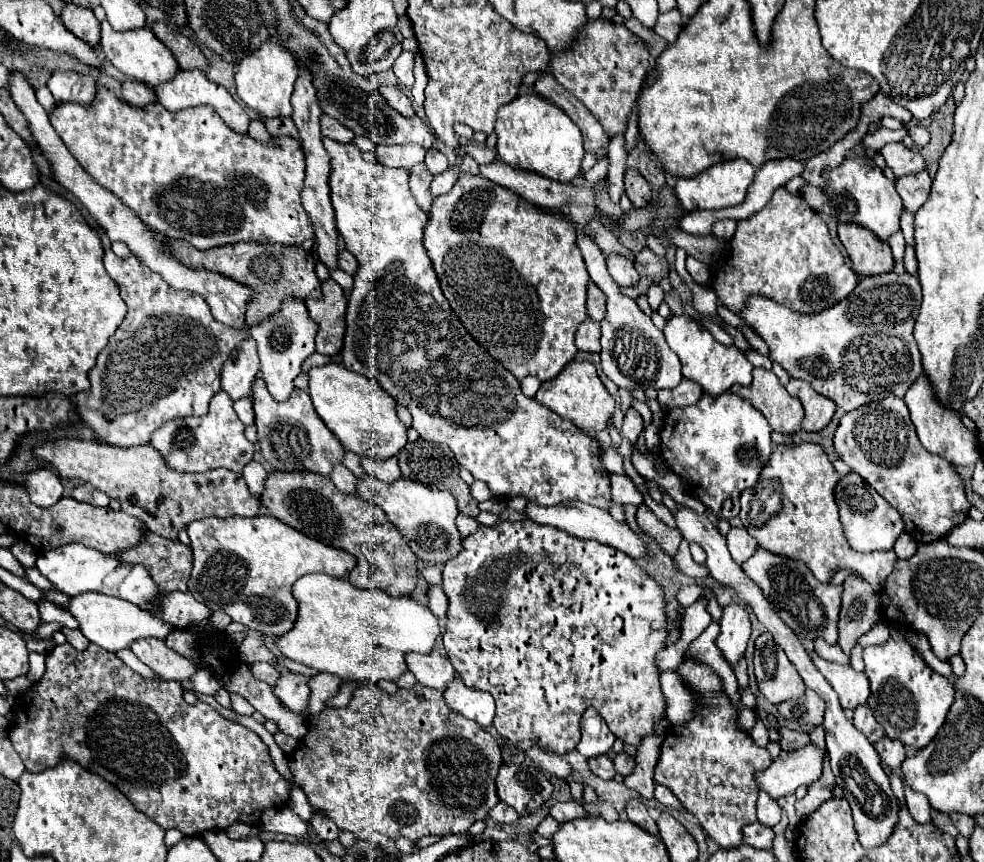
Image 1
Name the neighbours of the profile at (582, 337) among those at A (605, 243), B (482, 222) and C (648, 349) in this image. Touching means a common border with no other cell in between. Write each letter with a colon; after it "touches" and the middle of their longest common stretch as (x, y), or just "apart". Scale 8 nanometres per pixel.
A: apart
B: touches (576, 330)
C: touches (600, 337)

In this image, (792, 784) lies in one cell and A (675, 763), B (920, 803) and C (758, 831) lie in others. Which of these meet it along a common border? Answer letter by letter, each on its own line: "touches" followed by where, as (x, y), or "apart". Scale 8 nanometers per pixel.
A: touches (760, 772)
B: apart
C: apart

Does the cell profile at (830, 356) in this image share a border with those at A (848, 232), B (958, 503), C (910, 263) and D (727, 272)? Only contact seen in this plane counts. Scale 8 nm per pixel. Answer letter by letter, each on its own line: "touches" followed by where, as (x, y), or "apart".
A: touches (876, 274)
B: touches (876, 400)
C: touches (909, 273)
D: touches (793, 309)

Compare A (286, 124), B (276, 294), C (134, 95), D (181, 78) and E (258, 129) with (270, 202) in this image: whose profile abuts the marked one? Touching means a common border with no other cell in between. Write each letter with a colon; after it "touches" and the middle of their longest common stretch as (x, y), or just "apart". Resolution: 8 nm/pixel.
A: touches (287, 136)
B: touches (232, 243)
C: touches (137, 106)
D: touches (213, 110)
E: touches (257, 139)

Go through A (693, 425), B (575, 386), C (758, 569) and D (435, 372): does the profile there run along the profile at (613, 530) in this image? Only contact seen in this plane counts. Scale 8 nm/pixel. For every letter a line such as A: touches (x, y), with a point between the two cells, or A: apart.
A: apart
B: apart
C: apart
D: touches (569, 501)

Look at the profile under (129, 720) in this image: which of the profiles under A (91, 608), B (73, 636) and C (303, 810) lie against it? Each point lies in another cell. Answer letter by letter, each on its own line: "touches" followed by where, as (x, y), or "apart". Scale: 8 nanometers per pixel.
A: touches (101, 647)
B: touches (77, 648)
C: touches (289, 795)

